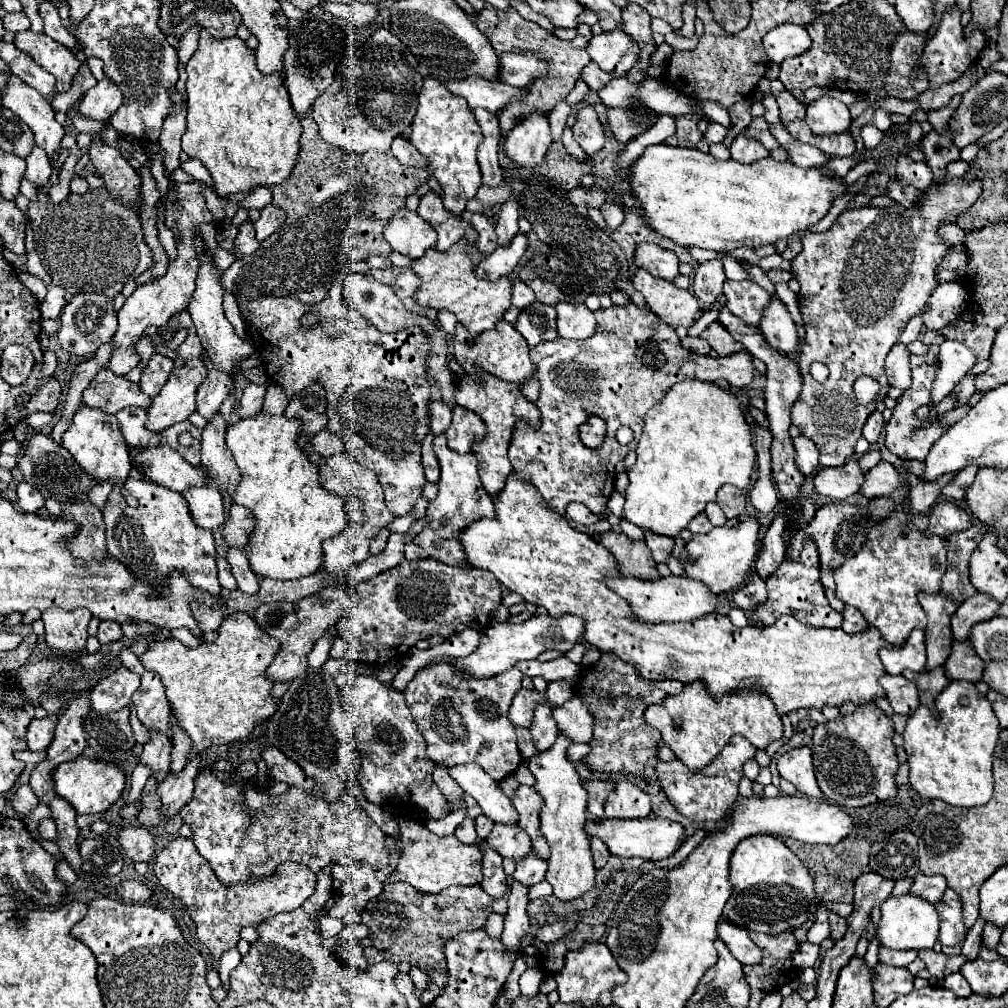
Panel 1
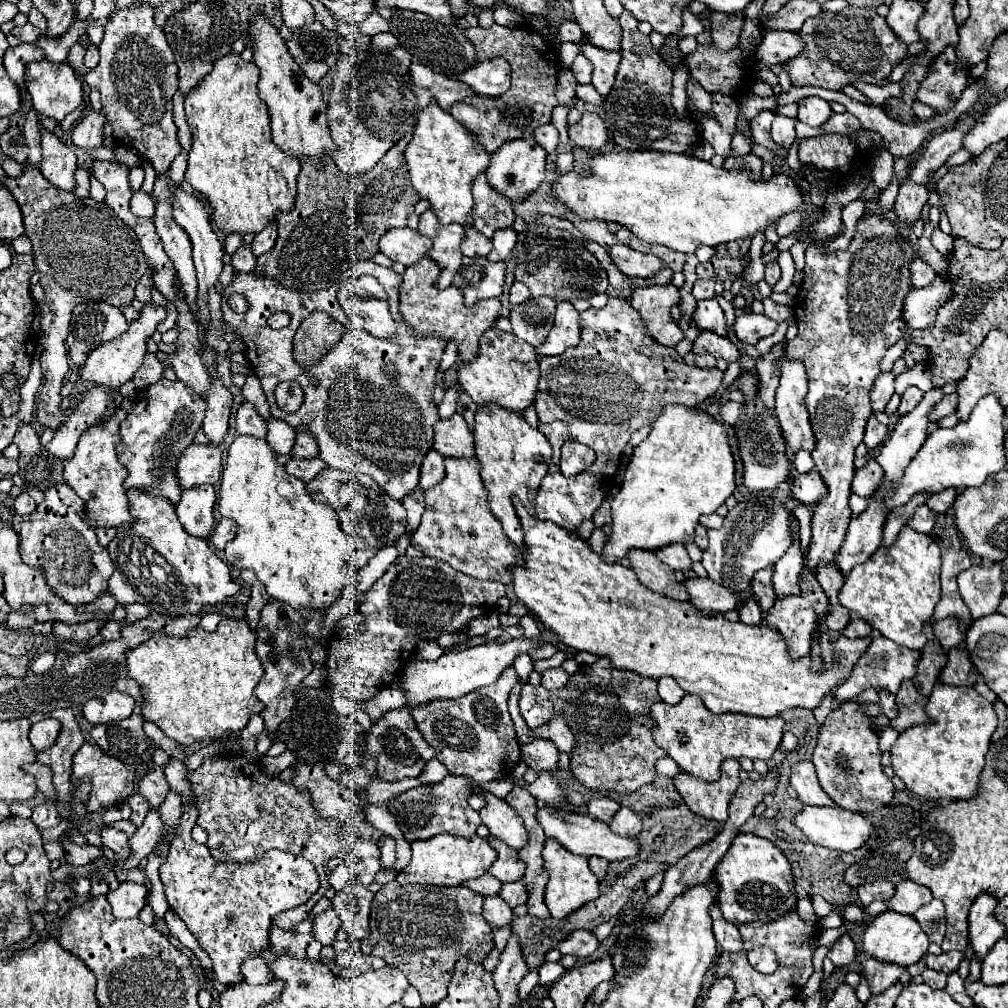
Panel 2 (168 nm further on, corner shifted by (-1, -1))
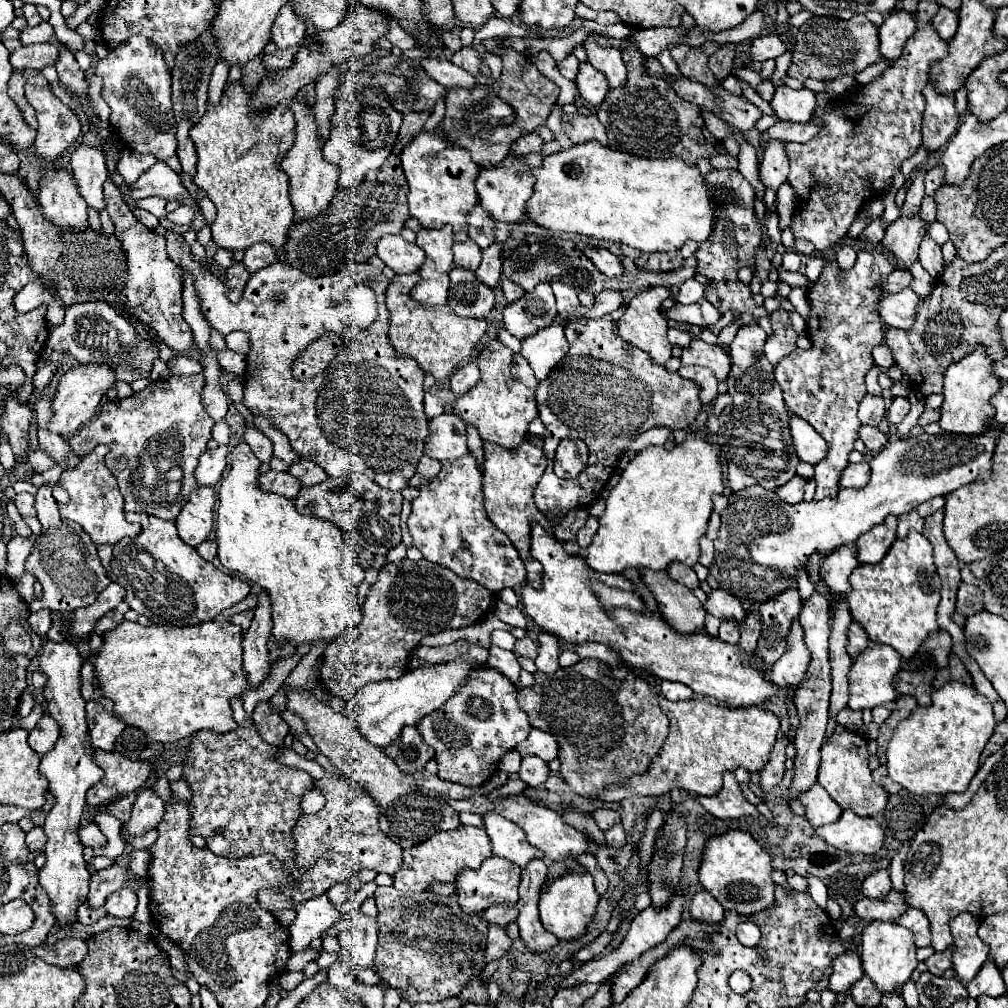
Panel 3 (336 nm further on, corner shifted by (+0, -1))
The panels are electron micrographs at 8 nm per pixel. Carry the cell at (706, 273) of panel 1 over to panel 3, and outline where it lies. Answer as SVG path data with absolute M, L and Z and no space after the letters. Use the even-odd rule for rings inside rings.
M689 279L685 281L683 285L679 285L679 295L677 295L677 301L683 303L683 305L689 305L689 303L695 303L699 299L703 299L703 293L705 293L705 287L697 281L697 279Z

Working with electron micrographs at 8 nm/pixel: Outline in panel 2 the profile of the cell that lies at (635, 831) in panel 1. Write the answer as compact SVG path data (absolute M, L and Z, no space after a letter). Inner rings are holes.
M542 805L536 811L536 819L542 825L542 829L544 829L548 839L558 841L562 847L566 847L574 855L602 857L606 861L622 861L622 859L632 857L632 855L638 853L636 839L616 835L606 823L602 823L598 819L592 819L590 815L578 815L578 813L570 813L570 811L562 811L562 809L554 809L554 807Z

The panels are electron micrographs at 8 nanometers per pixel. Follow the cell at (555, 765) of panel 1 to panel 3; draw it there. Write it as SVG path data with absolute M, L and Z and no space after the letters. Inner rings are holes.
M571 871L569 875L559 875L557 879L551 879L549 883L543 885L541 897L539 897L539 913L541 913L541 923L547 931L555 933L557 939L575 939L585 933L587 923L595 915L597 903L599 903L599 893L595 891L593 885L593 875L591 873L577 873Z

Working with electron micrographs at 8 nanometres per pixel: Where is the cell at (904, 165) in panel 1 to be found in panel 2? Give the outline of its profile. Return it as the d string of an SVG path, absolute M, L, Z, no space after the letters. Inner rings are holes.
M912 179L902 183L894 203L894 213L900 225L912 227L916 221L920 221L926 201L928 201L928 189L924 185L916 185Z

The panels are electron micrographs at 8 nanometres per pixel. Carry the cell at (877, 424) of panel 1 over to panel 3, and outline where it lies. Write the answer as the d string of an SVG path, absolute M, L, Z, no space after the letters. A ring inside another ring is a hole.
M863 425L861 431L859 431L859 435L861 435L861 441L865 443L865 447L869 451L875 451L877 453L877 451L881 451L887 445L887 435L883 431L879 431L877 427Z

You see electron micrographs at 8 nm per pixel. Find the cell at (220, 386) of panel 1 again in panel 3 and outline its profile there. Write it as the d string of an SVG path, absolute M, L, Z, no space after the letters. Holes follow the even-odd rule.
M111 179L105 181L103 193L105 193L105 209L115 225L115 233L119 235L119 241L123 243L127 255L127 283L119 291L119 301L123 303L127 315L135 315L145 325L151 325L157 331L159 339L175 355L183 355L193 347L193 343L191 343L191 331L187 331L187 323L183 323L183 315L181 315L183 309L183 301L181 301L183 279L179 279L181 267L169 261L169 255L165 251L167 241L133 217L129 205L121 199L117 185Z

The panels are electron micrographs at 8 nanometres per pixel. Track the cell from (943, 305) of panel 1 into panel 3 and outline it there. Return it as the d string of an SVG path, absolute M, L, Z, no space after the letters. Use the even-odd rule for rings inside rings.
M907 287L895 295L883 295L883 303L879 305L879 313L883 315L885 325L911 331L919 303L921 303L921 297Z

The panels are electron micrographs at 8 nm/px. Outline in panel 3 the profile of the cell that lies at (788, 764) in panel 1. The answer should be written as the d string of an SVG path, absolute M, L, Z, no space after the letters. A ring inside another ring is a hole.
M821 783L811 785L807 791L799 793L797 799L803 803L805 817L813 827L833 823L843 813L843 809L829 797L829 793L821 787Z

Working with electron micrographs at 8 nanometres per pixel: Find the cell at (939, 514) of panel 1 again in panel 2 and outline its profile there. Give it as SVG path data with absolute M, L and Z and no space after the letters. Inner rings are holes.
M920 505L906 525L912 527L912 529L916 529L918 533L930 533L932 527L934 527L934 523L936 523L936 513L930 511L926 505Z

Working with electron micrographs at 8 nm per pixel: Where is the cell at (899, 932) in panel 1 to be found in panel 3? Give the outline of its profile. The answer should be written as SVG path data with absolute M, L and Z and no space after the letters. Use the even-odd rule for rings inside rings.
M871 921L861 935L861 963L865 975L871 977L871 981L879 987L881 993L901 993L903 983L911 977L911 973L917 967L917 957L915 957L917 945L915 945L915 935L901 927L899 923L891 921Z

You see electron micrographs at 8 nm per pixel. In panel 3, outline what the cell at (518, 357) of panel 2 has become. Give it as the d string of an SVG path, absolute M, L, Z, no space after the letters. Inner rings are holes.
M489 339L483 345L477 355L477 365L481 379L463 397L459 397L455 403L455 413L461 415L465 423L473 423L479 429L481 439L513 449L523 441L529 423L537 417L535 373L521 353L513 353L499 339Z

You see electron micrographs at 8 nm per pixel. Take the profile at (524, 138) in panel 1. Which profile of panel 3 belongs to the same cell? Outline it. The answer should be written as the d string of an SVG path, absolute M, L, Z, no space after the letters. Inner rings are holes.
M509 153L499 165L491 169L481 169L475 181L481 205L487 209L489 215L495 215L497 221L507 221L507 223L517 223L525 215L525 205L529 197L533 195L533 181L535 177L531 175L531 165L525 163L521 155Z

